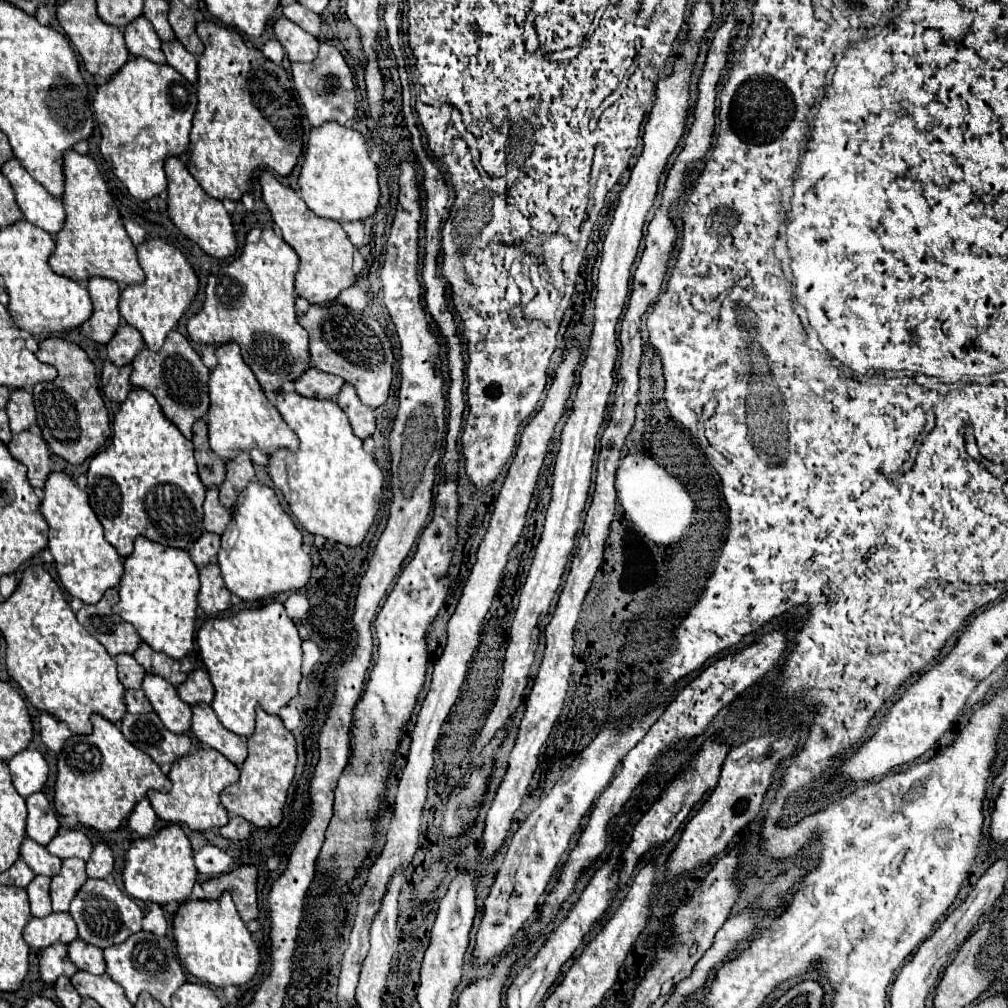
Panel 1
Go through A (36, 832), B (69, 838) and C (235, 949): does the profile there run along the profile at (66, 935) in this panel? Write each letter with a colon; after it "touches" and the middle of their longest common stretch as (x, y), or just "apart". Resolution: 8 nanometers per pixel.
A: apart
B: apart
C: apart

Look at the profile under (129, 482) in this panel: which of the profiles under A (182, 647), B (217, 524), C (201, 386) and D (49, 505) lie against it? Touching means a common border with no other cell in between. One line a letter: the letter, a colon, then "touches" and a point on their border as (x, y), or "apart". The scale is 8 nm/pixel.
A: touches (154, 541)
B: touches (203, 511)
C: touches (163, 413)
D: touches (102, 527)

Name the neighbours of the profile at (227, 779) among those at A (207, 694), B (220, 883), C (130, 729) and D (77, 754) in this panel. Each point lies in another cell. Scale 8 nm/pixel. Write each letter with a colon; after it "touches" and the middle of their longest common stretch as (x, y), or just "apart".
A: apart
B: apart
C: touches (182, 756)
D: touches (159, 791)

